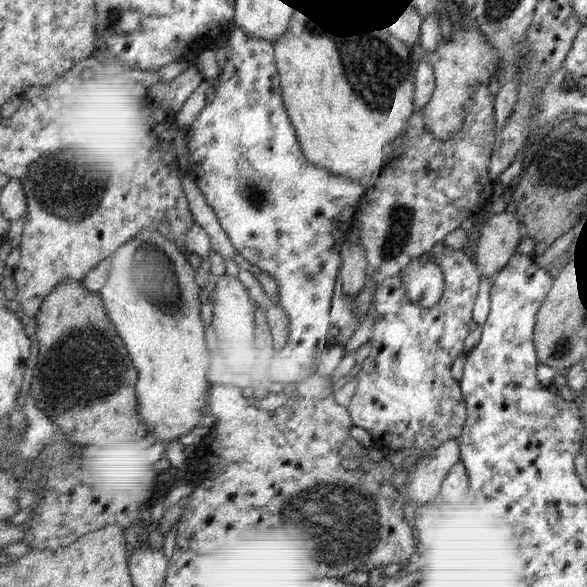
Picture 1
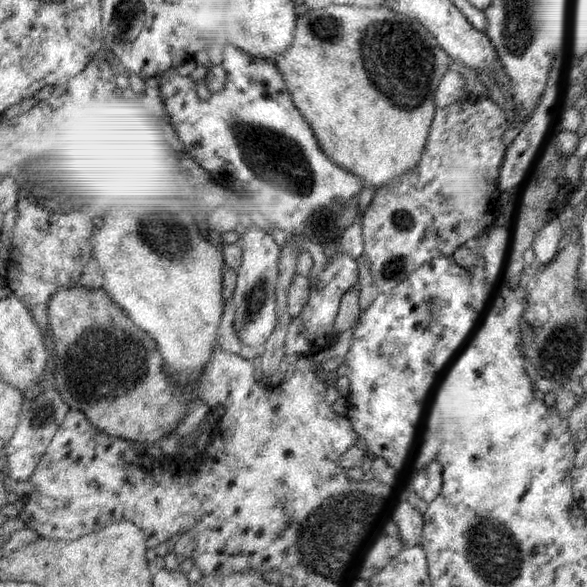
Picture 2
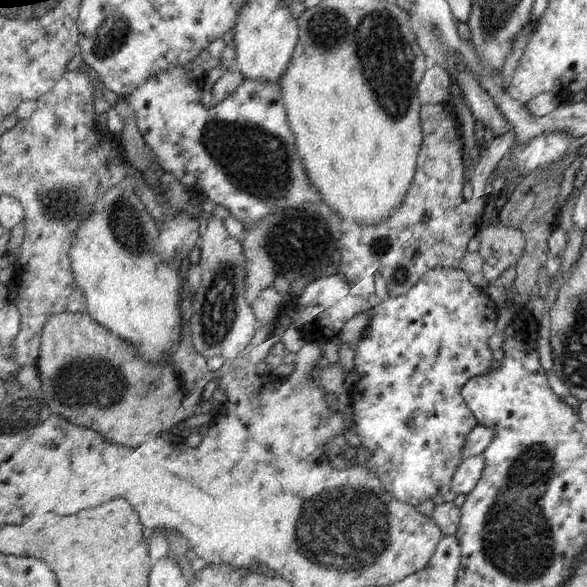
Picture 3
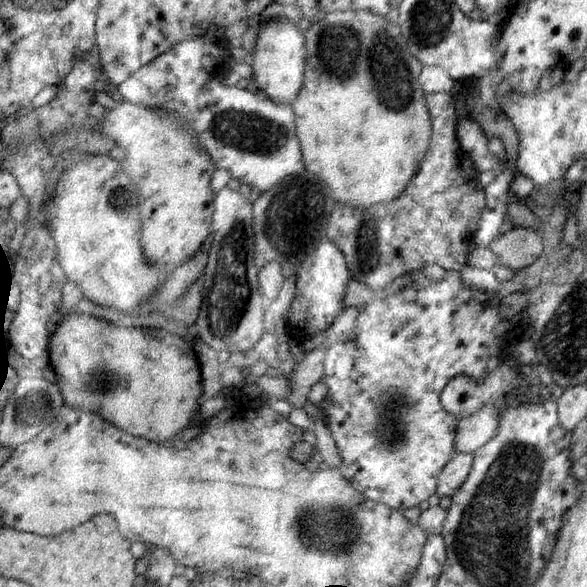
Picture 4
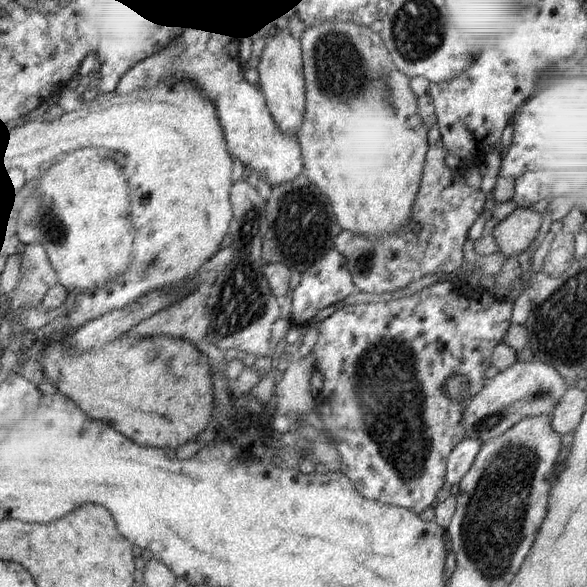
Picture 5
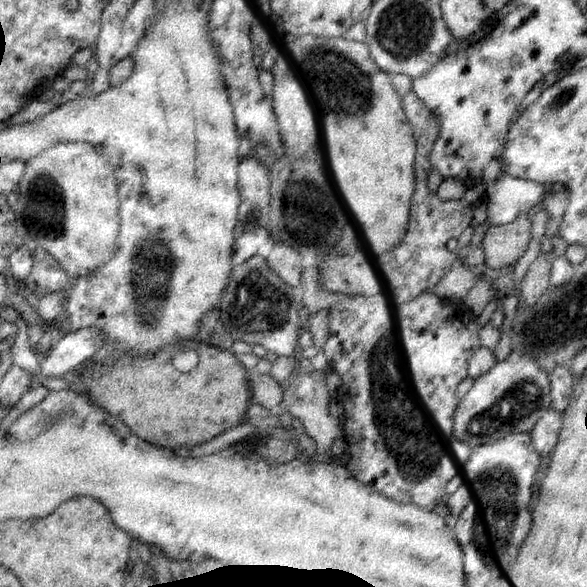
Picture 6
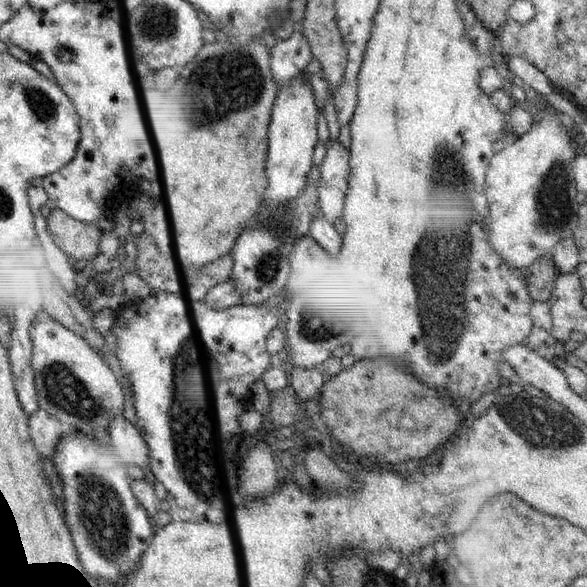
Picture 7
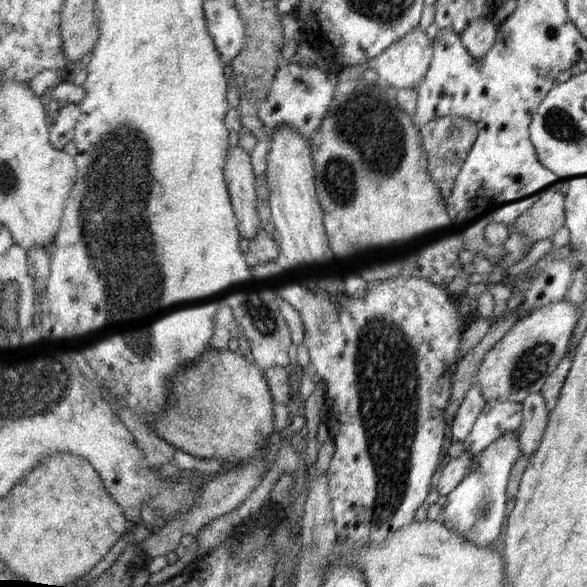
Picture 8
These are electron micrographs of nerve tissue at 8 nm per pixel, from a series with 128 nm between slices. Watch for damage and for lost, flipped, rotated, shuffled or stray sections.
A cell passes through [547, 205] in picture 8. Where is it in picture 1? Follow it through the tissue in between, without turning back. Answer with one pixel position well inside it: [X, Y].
[499, 236]

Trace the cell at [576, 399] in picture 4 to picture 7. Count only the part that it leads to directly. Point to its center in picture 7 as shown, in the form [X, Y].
[45, 430]

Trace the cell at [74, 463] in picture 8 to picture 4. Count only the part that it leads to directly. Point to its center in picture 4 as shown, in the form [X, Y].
[87, 579]

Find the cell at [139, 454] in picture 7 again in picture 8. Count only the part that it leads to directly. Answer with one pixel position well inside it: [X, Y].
[467, 415]

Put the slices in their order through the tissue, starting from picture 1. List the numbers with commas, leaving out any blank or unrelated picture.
1, 2, 3, 4, 5, 6, 7, 8

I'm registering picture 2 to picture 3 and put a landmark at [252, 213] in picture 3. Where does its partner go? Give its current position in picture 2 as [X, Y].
[284, 200]

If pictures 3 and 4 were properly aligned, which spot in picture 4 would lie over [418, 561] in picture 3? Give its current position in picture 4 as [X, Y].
[400, 565]

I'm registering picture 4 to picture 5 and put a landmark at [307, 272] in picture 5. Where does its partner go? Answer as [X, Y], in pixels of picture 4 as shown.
[300, 264]

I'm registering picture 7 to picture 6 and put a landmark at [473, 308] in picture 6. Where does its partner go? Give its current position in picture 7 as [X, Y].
[111, 298]

